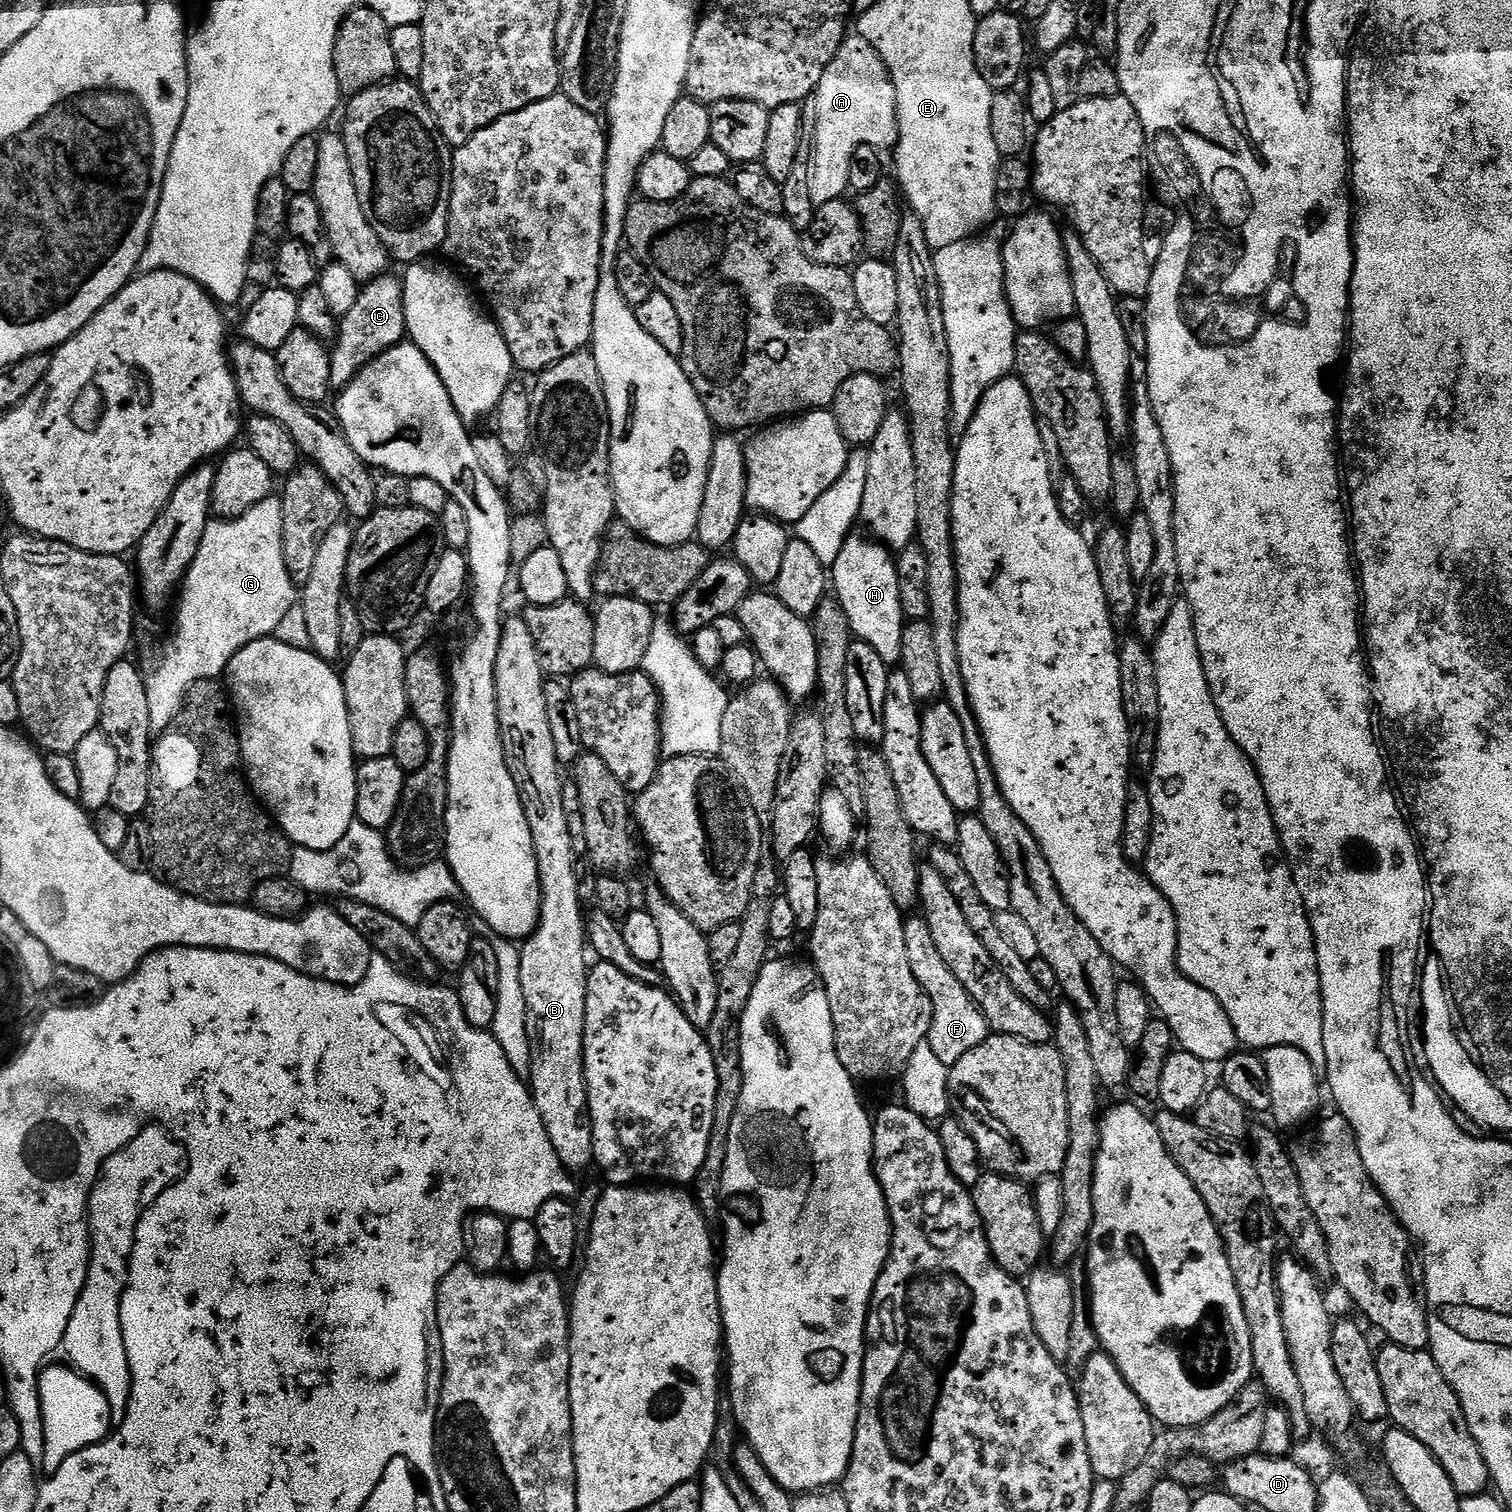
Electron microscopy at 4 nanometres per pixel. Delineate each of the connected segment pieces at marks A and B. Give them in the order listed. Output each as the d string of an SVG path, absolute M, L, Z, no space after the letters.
M858 34L844 39L830 66L826 66L814 93L815 100L816 129L810 132L812 161L808 164L808 196L813 205L819 206L839 200L849 191L850 158L854 158L858 146L895 149L900 131L892 75L874 46Z
M509 615L504 621L504 627L500 630L500 645L498 646L498 658L496 659L498 722L500 723L500 737L504 743L504 757L508 763L510 774L514 778L514 782L520 791L520 801L522 802L522 810L526 814L526 822L530 822L530 838L534 838L534 854L538 862L538 878L540 879L540 920L536 924L532 935L523 941L522 947L520 948L520 961L522 962L522 994L526 997L526 1034L530 1038L530 1058L532 1059L530 1091L532 1093L532 1100L536 1104L538 1114L546 1126L546 1134L550 1138L550 1146L554 1146L554 1150L558 1154L560 1161L564 1163L565 1168L575 1170L575 1168L584 1168L587 1164L591 1165L593 1163L592 1126L591 1123L586 1122L588 1087L584 1081L584 1019L586 1018L586 990L588 989L590 964L589 961L584 961L584 952L586 956L586 937L584 935L586 912L585 909L580 909L580 880L576 877L576 863L578 863L578 857L575 854L574 842L570 838L570 830L566 826L565 811L562 808L562 790L564 789L565 781L563 779L560 780L562 765L560 759L554 754L554 737L550 734L550 721L548 721L546 715L545 683L546 677L540 665L538 650L534 646L534 638L530 634L530 626L526 626L526 622L519 615Z

